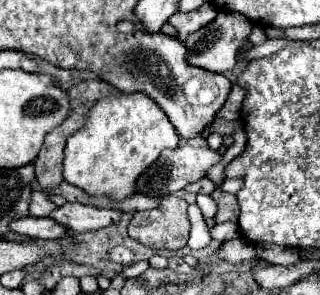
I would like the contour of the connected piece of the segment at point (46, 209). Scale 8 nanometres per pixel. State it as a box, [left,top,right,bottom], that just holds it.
[30,190,58,218]

